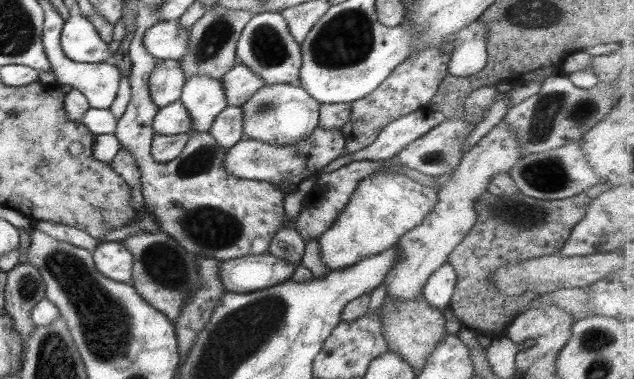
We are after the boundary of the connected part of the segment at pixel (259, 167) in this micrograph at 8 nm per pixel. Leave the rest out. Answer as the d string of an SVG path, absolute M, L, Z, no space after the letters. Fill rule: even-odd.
M317 125L309 136L290 145L265 144L258 140L241 138L226 150L223 168L231 176L243 180L263 181L277 186L283 195L289 195L297 191L297 185L301 181L310 176L317 176L323 167L341 157L343 150L344 136L340 129L325 130Z

